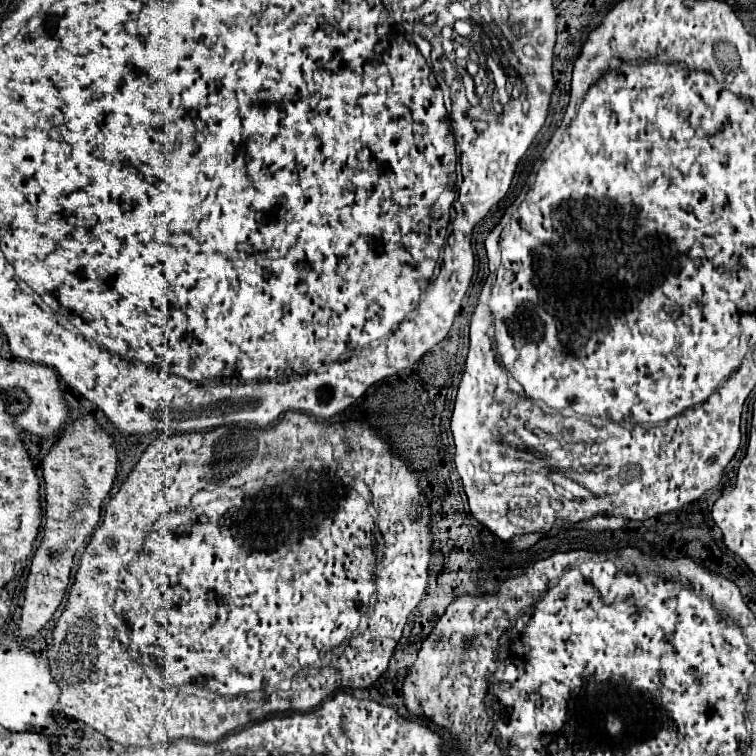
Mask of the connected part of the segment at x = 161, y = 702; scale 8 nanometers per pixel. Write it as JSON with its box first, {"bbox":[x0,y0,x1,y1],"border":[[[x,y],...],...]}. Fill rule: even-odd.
{"bbox":[50,411,432,747],"border":[[[288,411],[280,419],[280,423],[266,429],[238,423],[200,433],[160,435],[148,445],[136,467],[130,471],[128,479],[122,483],[120,491],[106,505],[102,525],[94,529],[90,543],[80,557],[80,567],[76,573],[76,581],[68,593],[68,603],[52,631],[54,649],[50,657],[50,671],[60,685],[60,707],[68,717],[86,723],[88,727],[106,735],[110,741],[116,741],[124,747],[170,743],[182,737],[216,743],[228,731],[274,715],[272,711],[308,711],[340,689],[366,689],[376,679],[380,679],[380,675],[388,669],[390,657],[394,655],[394,647],[402,637],[402,629],[408,621],[408,615],[412,613],[412,609],[418,607],[426,591],[432,547],[432,511],[430,501],[420,487],[416,471],[412,471],[404,463],[404,459],[394,455],[390,445],[382,437],[378,437],[368,423],[348,421],[346,427],[348,439],[345,439],[346,430],[340,423],[326,425],[308,413]],[[260,699],[270,699],[270,707],[262,707]]]}

